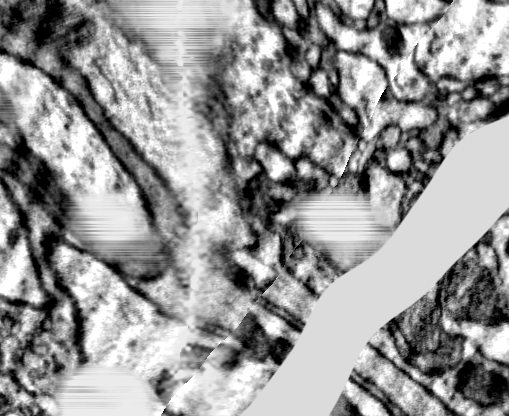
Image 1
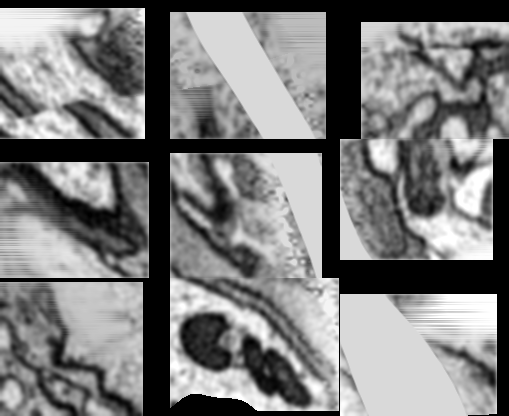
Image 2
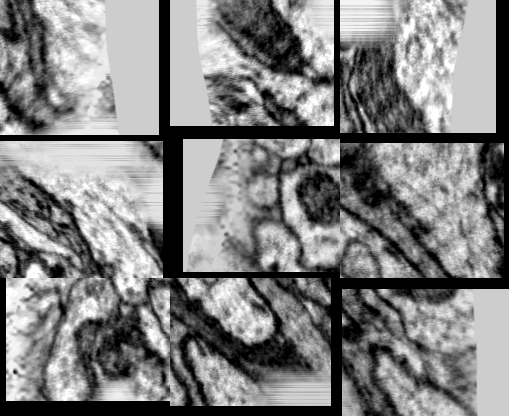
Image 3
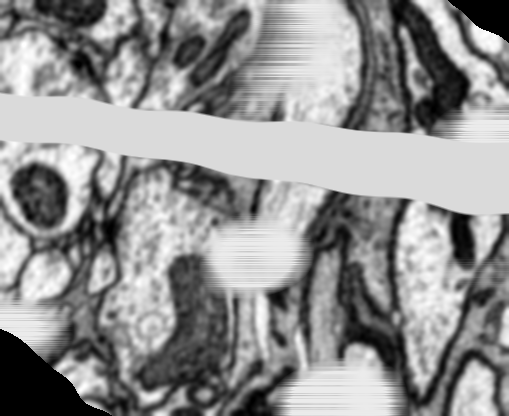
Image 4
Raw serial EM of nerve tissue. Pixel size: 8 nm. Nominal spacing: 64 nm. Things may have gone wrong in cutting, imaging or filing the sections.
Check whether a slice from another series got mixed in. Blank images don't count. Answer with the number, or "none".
none

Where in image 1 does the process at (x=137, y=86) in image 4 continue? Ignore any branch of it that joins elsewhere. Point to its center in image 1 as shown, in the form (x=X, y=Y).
(x=363, y=85)

